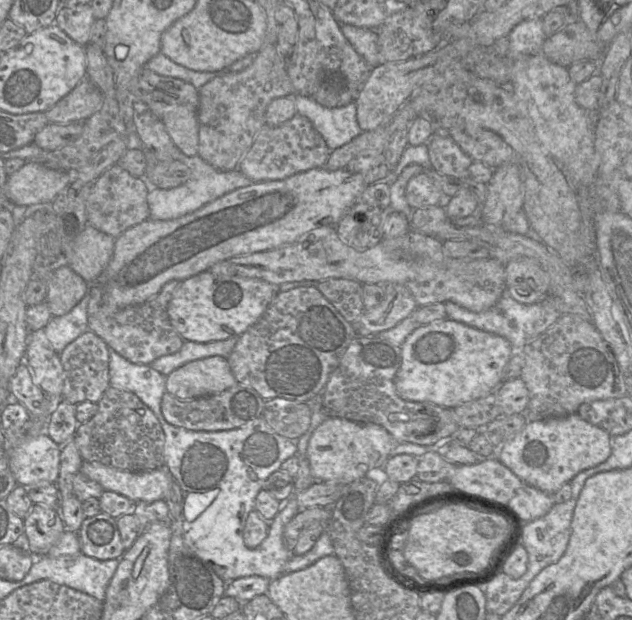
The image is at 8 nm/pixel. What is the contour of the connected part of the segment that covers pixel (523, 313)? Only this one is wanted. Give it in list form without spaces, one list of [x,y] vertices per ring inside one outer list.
[[[505,289],[501,298],[494,307],[483,312],[469,311],[453,302],[445,302],[447,319],[454,320],[476,329],[486,331],[507,339],[512,345],[512,356],[524,350],[531,340],[531,332],[541,316],[541,302],[535,304],[521,304],[513,299],[508,289]]]

